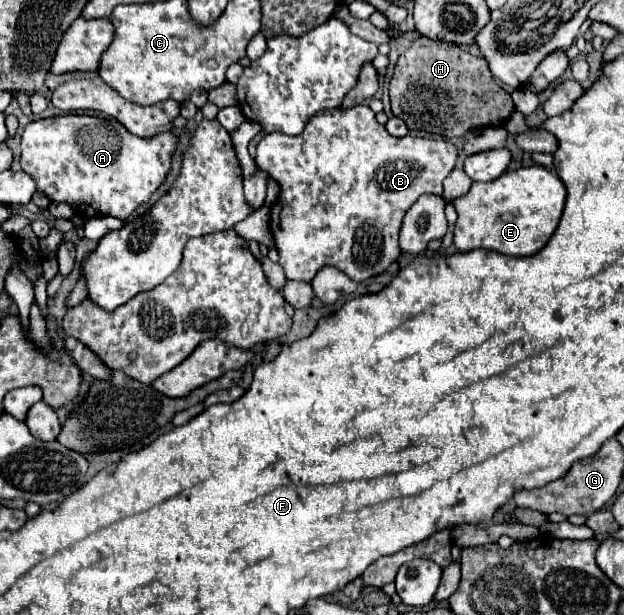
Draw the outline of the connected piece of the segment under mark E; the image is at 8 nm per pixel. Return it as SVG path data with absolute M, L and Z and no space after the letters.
M530 165L504 171L502 177L490 183L472 183L470 191L452 203L458 213L454 225L456 249L486 249L510 257L528 257L538 253L556 231L566 203L566 187L554 171Z

